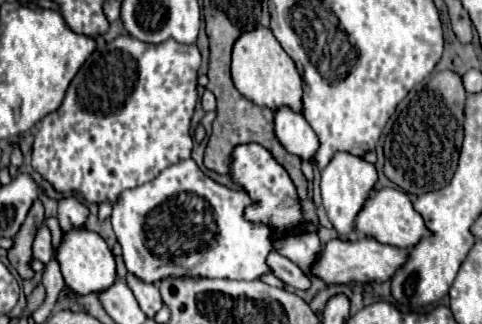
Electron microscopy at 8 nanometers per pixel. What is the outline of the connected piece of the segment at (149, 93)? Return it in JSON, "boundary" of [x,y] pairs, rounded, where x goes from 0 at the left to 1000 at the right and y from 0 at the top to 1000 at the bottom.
{"boundary":[[[261,105],[261,111],[237,117],[232,130],[207,130],[203,148],[187,167],[187,179],[170,198],[170,210],[162,216],[154,247],[145,253],[145,272],[141,272],[124,333],[116,346],[100,352],[83,377],[83,395],[79,395],[79,414],[75,414],[75,432],[71,432],[71,463],[66,463],[66,512],[71,512],[71,525],[83,531],[100,562],[108,562],[116,586],[124,586],[133,599],[162,599],[178,623],[207,630],[216,617],[241,623],[241,611],[249,605],[253,586],[295,574],[295,568],[320,556],[340,519],[349,519],[349,512],[357,512],[357,506],[365,506],[373,494],[394,488],[394,469],[398,469],[394,364],[398,364],[398,346],[402,346],[402,327],[407,327],[407,309],[411,309],[411,284],[407,284],[411,210],[415,210],[415,154],[402,136],[373,136],[373,130],[357,123],[357,117],[349,117],[336,136],[307,136],[307,130],[295,130],[295,123]]]}

